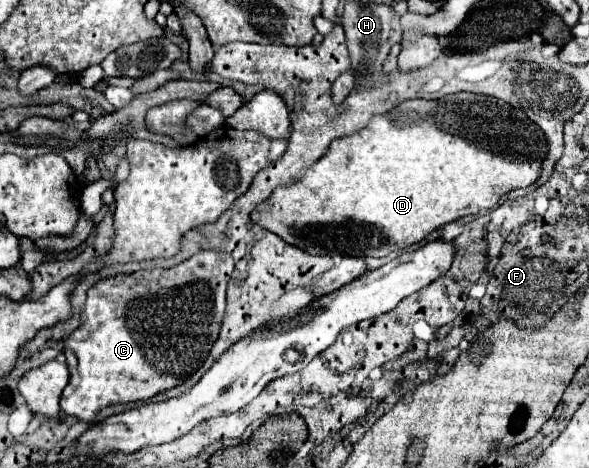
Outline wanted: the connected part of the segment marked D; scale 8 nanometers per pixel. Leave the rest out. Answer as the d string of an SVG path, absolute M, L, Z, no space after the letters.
M454 93L454 95L448 95L448 97L436 99L436 101L410 99L410 101L400 103L398 107L394 107L390 113L374 117L370 121L370 125L364 127L362 131L358 131L358 133L354 133L350 137L340 137L340 139L332 141L328 153L316 165L312 165L306 171L306 177L302 177L294 185L286 185L286 187L274 189L272 197L268 201L260 203L252 211L252 221L258 223L264 229L276 233L286 243L308 251L310 255L386 257L392 251L406 249L410 245L420 243L428 233L440 229L442 225L446 225L450 221L456 221L460 217L476 215L476 213L482 213L486 209L492 209L502 195L506 195L506 193L510 193L514 189L528 187L528 185L536 183L540 173L542 173L542 161L546 159L546 153L548 153L548 145L546 145L546 137L544 137L542 129L538 129L538 125L534 121L530 121L524 111L520 111L520 109L508 105L506 101L496 99L496 97L486 97L486 95L476 95L476 93Z

